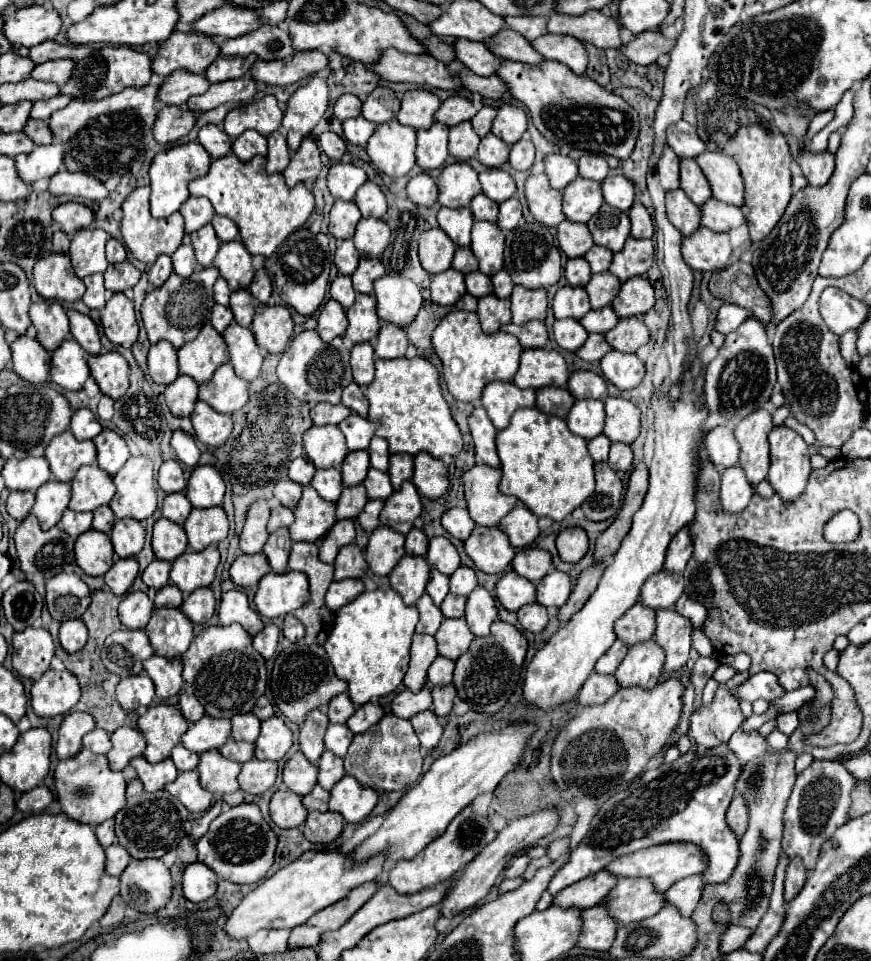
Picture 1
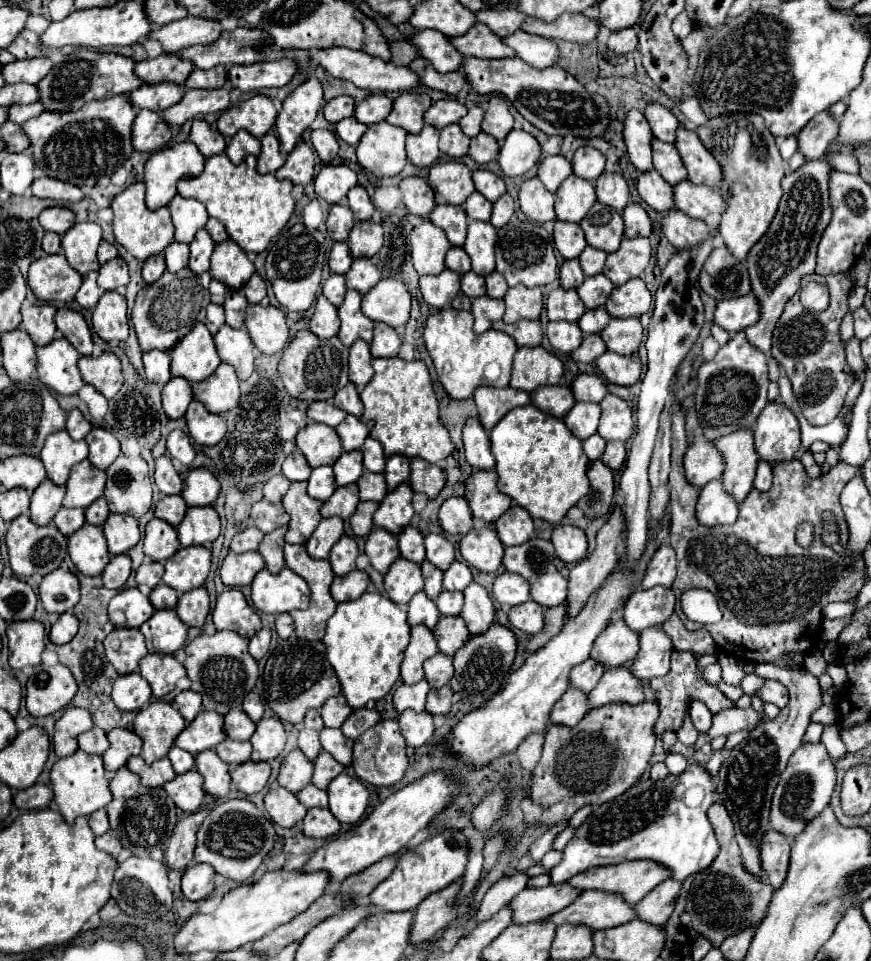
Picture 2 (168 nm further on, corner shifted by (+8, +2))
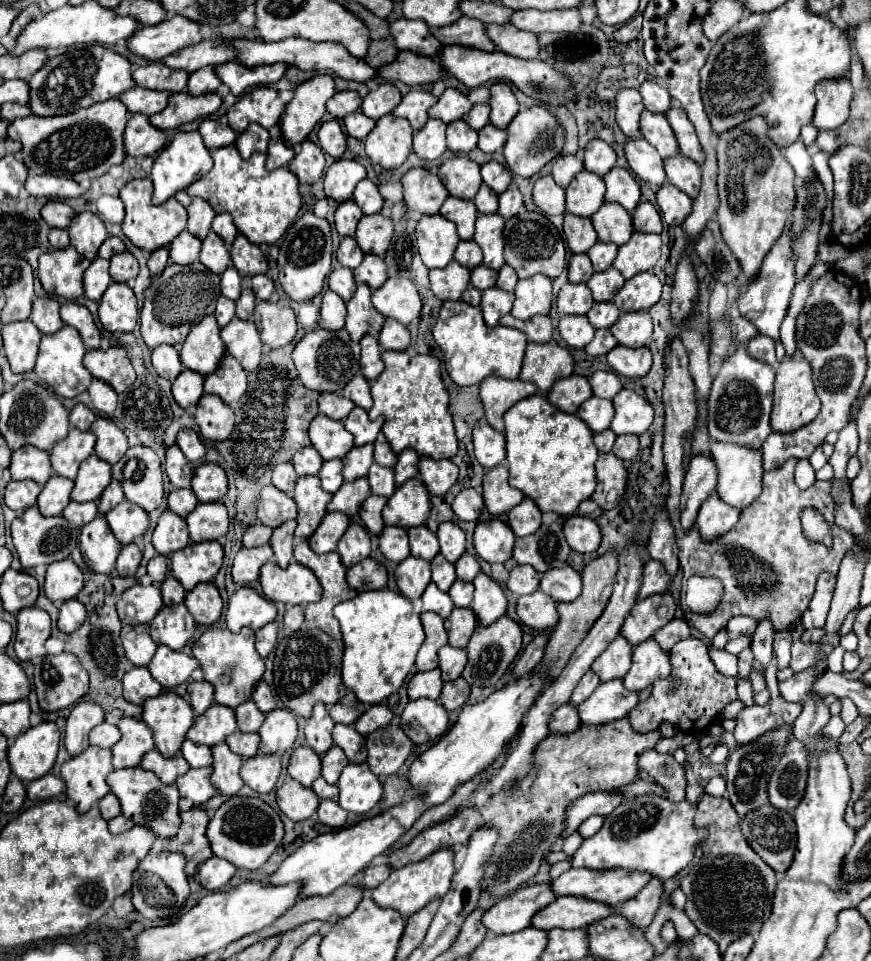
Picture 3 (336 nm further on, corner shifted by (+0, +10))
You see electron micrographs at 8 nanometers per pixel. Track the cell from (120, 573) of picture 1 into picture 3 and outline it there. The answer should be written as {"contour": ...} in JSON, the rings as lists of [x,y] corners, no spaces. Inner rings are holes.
{"contour":[[[126,544],[122,546],[122,552],[118,556],[118,564],[116,564],[116,570],[122,578],[126,576],[134,576],[136,570],[138,570],[138,564],[142,560],[142,552],[138,550],[136,544]]]}

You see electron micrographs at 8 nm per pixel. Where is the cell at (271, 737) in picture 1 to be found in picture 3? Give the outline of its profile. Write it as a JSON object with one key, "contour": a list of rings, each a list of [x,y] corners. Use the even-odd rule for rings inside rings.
{"contour":[[[286,708],[272,710],[260,728],[260,754],[284,754],[294,746],[298,732],[296,718]]]}

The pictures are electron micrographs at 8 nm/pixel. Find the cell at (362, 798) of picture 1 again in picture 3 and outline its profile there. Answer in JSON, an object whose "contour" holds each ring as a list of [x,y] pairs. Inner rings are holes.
{"contour":[[[348,764],[340,774],[338,788],[338,804],[354,814],[366,814],[382,796],[382,784],[368,770],[368,764]]]}

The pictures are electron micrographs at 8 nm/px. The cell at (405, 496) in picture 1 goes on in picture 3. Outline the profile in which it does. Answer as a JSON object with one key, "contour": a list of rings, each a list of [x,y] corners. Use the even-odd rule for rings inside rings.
{"contour":[[[418,478],[412,482],[404,482],[386,502],[382,510],[382,518],[386,524],[412,528],[426,522],[430,516],[430,498],[428,490],[422,486]]]}

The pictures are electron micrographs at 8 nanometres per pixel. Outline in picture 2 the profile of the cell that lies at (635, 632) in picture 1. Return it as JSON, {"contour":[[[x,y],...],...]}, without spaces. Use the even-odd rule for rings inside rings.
{"contour":[[[616,620],[596,638],[590,658],[604,666],[604,670],[626,666],[636,656],[638,638],[640,634],[632,634],[632,630],[624,626],[624,620]]]}

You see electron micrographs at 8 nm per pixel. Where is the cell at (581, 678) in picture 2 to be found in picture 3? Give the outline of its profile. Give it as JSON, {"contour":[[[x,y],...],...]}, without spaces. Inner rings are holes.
{"contour":[[[588,670],[588,674],[584,674],[584,678],[580,678],[578,686],[574,688],[574,694],[572,694],[570,700],[572,700],[574,704],[584,702],[584,700],[586,700],[586,698],[596,690],[598,682],[600,682],[600,678],[596,678],[596,674],[592,674],[592,672]]]}

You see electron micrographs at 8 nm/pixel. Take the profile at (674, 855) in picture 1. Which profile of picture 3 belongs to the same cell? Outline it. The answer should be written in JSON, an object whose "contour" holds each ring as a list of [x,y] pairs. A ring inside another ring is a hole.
{"contour":[[[570,868],[560,878],[552,880],[552,890],[556,896],[586,896],[598,902],[604,902],[608,906],[620,906],[628,898],[634,898],[644,884],[652,880],[652,874],[640,874],[632,870],[576,870]]]}

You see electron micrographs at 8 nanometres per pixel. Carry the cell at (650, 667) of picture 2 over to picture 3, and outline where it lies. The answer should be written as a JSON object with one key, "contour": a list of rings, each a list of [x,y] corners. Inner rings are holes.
{"contour":[[[650,638],[648,642],[640,642],[640,646],[636,646],[632,668],[624,676],[624,686],[628,690],[640,692],[666,676],[670,676],[668,654],[658,646],[654,638]]]}

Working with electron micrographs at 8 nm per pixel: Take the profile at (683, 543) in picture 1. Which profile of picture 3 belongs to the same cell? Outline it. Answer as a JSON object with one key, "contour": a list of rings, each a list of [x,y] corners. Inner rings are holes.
{"contour":[[[648,560],[646,568],[644,568],[644,582],[638,594],[640,598],[646,598],[650,594],[658,594],[658,592],[666,592],[668,590],[668,572],[660,566],[660,562],[656,560]]]}

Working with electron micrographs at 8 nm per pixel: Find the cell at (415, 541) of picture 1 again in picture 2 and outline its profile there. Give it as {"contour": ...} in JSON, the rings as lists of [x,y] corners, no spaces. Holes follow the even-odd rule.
{"contour":[[[414,526],[404,528],[402,534],[398,536],[398,544],[400,544],[402,558],[412,560],[416,564],[422,564],[424,562],[424,558],[426,558],[426,552],[424,552],[424,536],[420,534],[418,528],[414,528]]]}

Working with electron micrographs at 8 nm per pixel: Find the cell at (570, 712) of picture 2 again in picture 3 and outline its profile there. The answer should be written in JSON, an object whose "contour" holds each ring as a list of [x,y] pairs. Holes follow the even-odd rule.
{"contour":[[[566,702],[564,706],[560,706],[550,718],[550,730],[554,732],[568,734],[578,728],[580,728],[580,716],[578,716],[578,708],[572,706],[572,702]]]}

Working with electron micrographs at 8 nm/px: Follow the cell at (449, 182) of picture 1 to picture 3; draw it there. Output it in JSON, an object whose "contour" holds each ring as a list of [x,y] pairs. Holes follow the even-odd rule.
{"contour":[[[468,156],[448,158],[440,166],[438,176],[440,176],[442,184],[446,186],[448,194],[454,198],[462,198],[462,200],[474,200],[474,196],[482,184],[480,166],[474,160],[470,160]]]}

